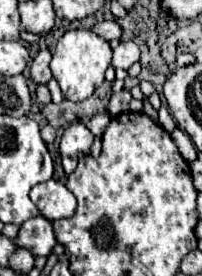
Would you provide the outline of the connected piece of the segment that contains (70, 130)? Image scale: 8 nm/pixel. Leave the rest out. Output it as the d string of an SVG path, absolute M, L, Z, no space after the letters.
M76 120L64 130L60 138L60 154L70 158L88 156L92 142L94 142L94 134L82 122Z

